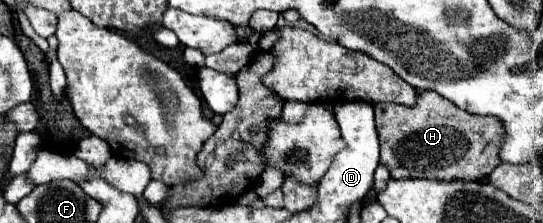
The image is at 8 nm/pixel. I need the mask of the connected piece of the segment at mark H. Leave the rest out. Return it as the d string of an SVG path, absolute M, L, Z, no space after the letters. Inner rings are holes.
M419 92L415 106L377 104L375 122L381 142L379 164L389 168L393 180L427 178L441 182L479 182L499 166L499 142L503 136L499 120L467 114L435 92Z

